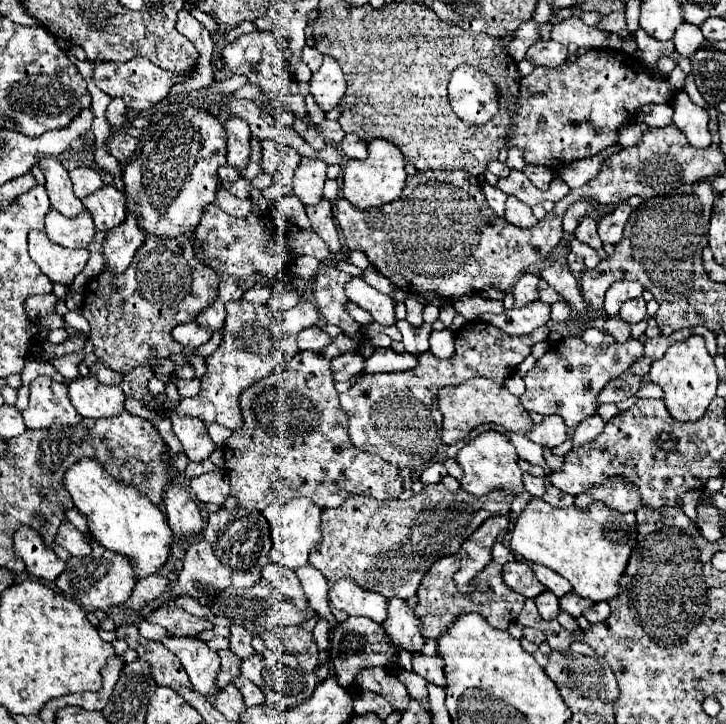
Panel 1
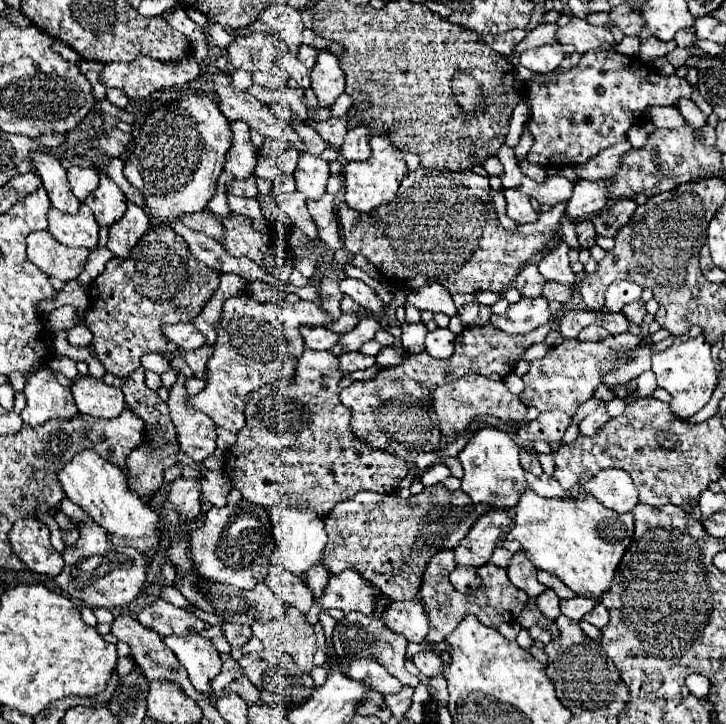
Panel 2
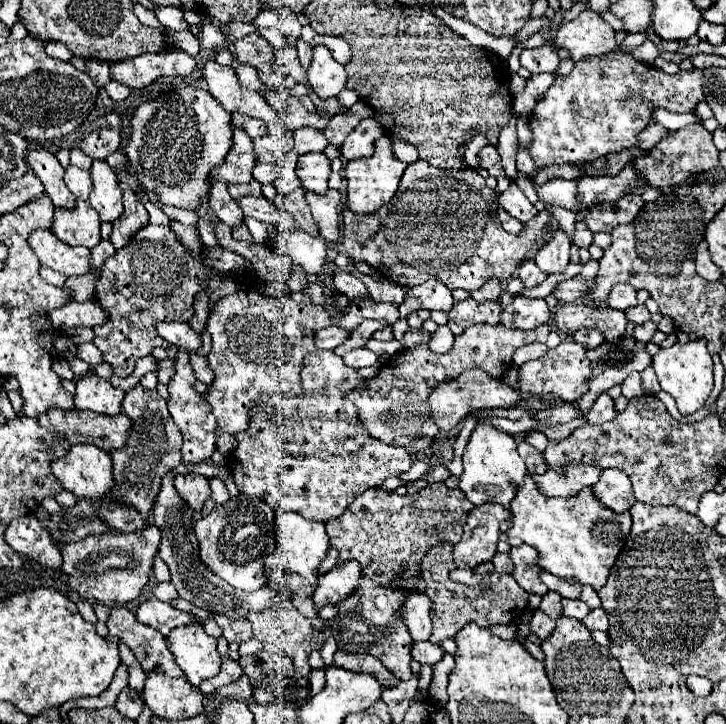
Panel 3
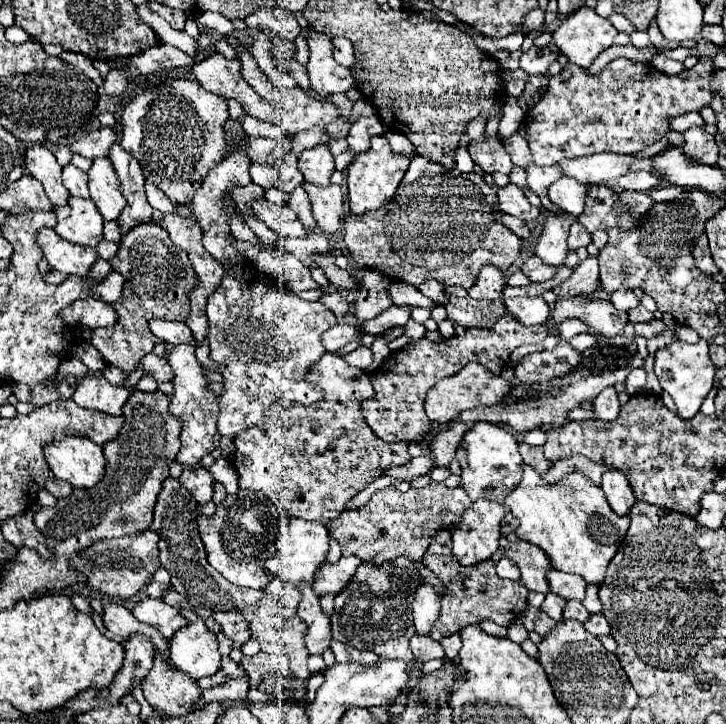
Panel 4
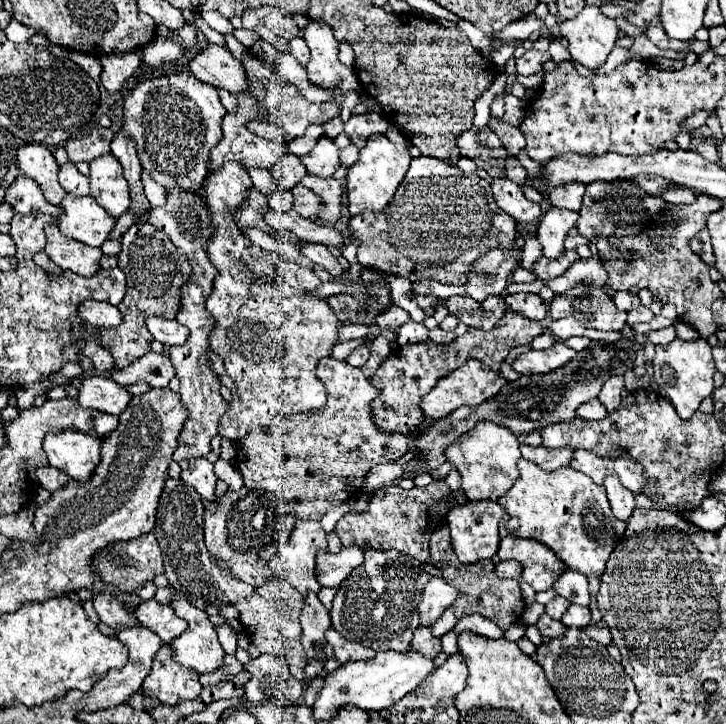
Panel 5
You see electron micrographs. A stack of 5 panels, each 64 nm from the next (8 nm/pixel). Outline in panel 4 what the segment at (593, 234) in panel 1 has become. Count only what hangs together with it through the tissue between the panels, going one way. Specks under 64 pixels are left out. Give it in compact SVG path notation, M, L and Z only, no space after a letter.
M574 222L572 224L572 228L570 228L570 238L568 238L568 248L572 248L572 250L578 250L580 246L588 246L590 242L592 242L592 236L588 236L588 242L586 242L586 232L584 232L584 228L580 228L580 224L578 222Z

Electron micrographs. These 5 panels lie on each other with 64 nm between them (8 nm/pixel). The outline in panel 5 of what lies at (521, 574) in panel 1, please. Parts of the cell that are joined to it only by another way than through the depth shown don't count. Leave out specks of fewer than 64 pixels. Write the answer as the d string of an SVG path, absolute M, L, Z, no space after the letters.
M506 536L500 542L498 556L500 560L520 560L524 566L522 580L532 584L536 592L552 588L556 578L568 570L566 564L538 540Z

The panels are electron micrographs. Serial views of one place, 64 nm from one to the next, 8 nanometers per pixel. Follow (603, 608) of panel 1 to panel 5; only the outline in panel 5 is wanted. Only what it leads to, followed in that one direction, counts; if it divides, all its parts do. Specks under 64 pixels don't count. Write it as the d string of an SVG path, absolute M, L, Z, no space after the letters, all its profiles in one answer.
M598 622L596 626L588 626L588 628L586 628L586 634L588 634L592 640L596 640L598 644L602 644L602 646L610 646L610 644L612 644L610 630L608 630L608 626L606 626L604 622Z

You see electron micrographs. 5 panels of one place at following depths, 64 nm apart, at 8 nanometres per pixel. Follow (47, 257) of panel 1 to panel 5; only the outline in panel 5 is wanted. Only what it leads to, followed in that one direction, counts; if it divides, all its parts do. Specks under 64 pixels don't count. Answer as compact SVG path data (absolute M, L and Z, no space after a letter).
M58 222L48 224L44 230L48 238L44 250L62 270L72 270L86 278L94 276L100 270L100 256L102 256L100 248L92 248L78 240L66 238L60 232Z

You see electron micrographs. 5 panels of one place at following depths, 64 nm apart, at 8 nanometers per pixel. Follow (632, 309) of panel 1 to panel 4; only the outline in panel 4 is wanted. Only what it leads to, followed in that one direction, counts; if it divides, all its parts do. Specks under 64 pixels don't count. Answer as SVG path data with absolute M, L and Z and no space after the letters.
M640 304L638 308L634 308L634 310L628 310L628 320L630 320L632 324L636 324L636 322L650 322L652 318L654 318L654 314L648 312L642 304Z

